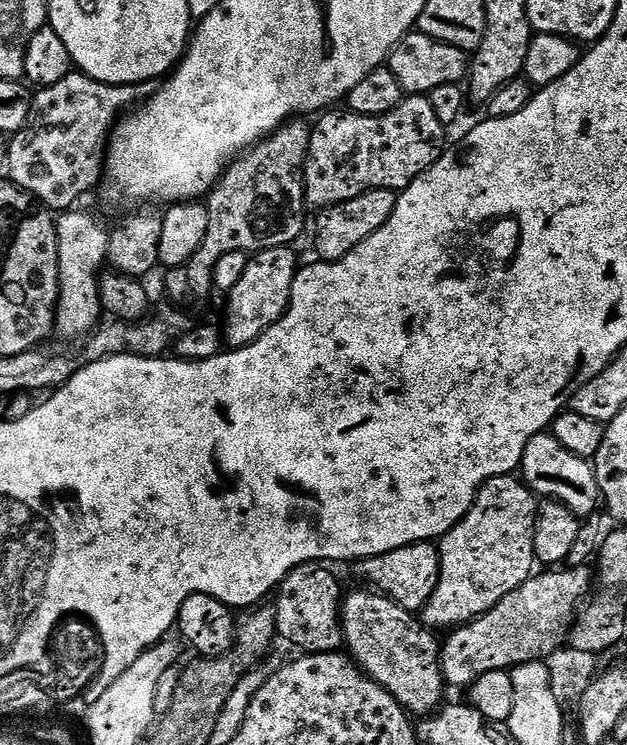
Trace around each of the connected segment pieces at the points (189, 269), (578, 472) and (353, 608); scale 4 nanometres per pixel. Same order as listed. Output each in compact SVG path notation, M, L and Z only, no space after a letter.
M293 118L270 136L265 136L251 148L244 149L231 164L221 173L219 180L212 185L211 192L206 197L208 209L208 225L206 226L206 238L202 238L202 246L194 250L194 258L182 266L165 271L164 288L172 300L177 300L177 305L188 306L195 300L204 300L208 295L213 295L214 266L218 266L218 258L222 254L231 252L251 253L261 248L283 248L295 245L300 231L304 228L304 163L308 153L309 125L300 118Z
M547 431L538 433L534 438L530 438L530 442L526 442L518 472L524 485L533 494L540 498L545 496L545 501L561 504L578 518L590 515L601 503L598 482L591 463L578 454L570 454L570 450L566 450L566 446L562 446Z
M375 590L364 591L368 592L352 592L349 596L347 593L340 605L340 628L344 631L343 647L347 655L365 676L387 690L404 707L405 712L416 718L433 715L445 703L446 685L440 670L441 641L435 640L432 637L435 635L413 613L394 603L389 596L381 596Z

